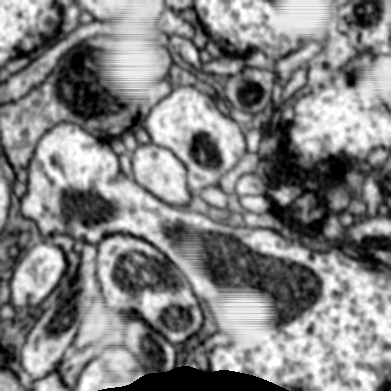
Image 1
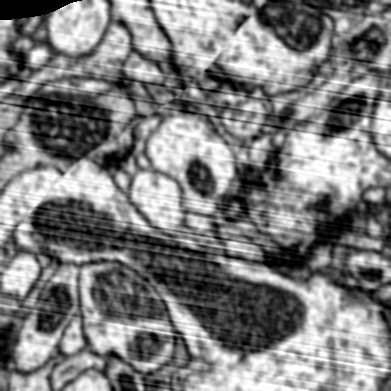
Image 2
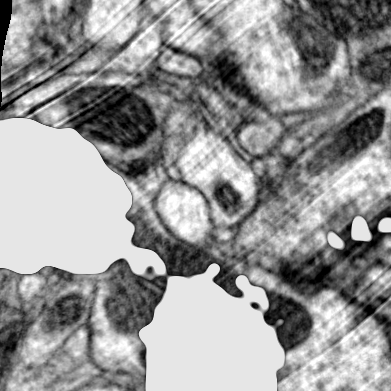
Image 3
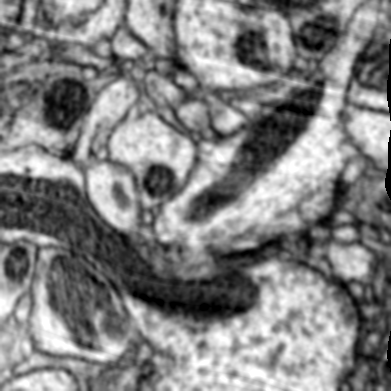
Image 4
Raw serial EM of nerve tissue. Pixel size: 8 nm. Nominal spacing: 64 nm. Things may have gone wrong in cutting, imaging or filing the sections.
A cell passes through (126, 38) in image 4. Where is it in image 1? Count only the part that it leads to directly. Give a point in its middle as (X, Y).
(171, 23)

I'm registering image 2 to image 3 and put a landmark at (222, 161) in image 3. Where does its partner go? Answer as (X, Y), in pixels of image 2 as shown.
(202, 145)

